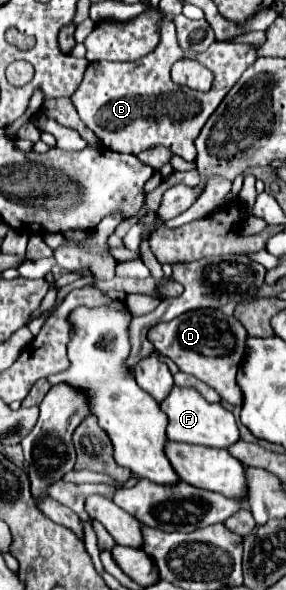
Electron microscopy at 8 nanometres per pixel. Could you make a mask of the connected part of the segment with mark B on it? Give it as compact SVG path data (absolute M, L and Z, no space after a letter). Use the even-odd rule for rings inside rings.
M162 21L160 35L160 45L142 59L130 63L90 63L82 85L78 87L76 95L72 95L72 103L86 127L90 127L110 151L138 155L150 147L164 145L174 155L180 155L186 161L196 161L196 135L208 117L216 111L218 103L240 79L242 71L256 61L256 47L240 43L214 43L202 53L192 49L182 50L176 41L176 29L168 21ZM182 58L196 59L214 73L212 91L198 93L188 91L188 87L176 87L172 83L171 68Z

